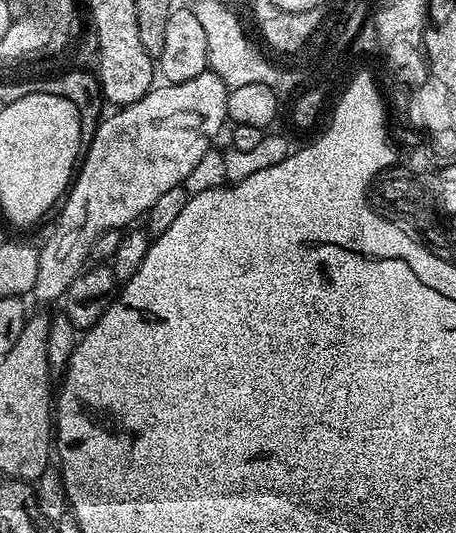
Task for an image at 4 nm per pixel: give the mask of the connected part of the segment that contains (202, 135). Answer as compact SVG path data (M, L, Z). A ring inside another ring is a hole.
M208 69L192 81L163 82L151 87L140 101L117 108L115 115L107 114L93 128L94 136L89 136L84 158L68 194L61 200L54 232L47 237L46 244L41 244L33 298L42 303L61 300L70 282L87 266L99 237L137 224L134 222L139 222L168 189L176 189L186 181L193 166L211 150L212 141L226 125L229 92L224 78Z

